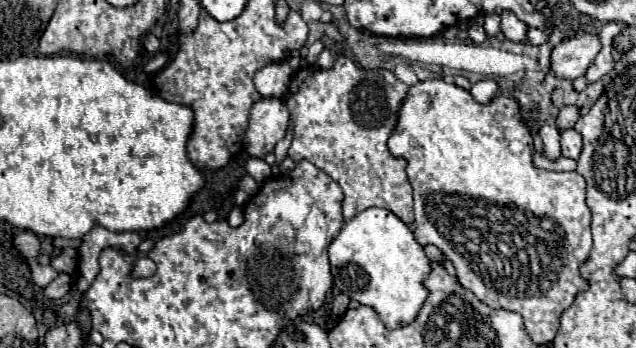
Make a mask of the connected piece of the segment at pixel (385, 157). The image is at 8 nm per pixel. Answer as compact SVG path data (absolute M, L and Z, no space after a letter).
M340 56L330 70L300 70L290 82L290 92L286 98L288 110L294 116L294 138L288 150L288 156L298 160L308 160L334 178L344 190L344 220L354 218L358 212L378 206L394 212L404 224L414 224L412 210L412 188L404 172L404 160L390 156L386 140L396 124L396 112L408 92L408 86L400 82L390 70L364 70L358 68L350 58Z

